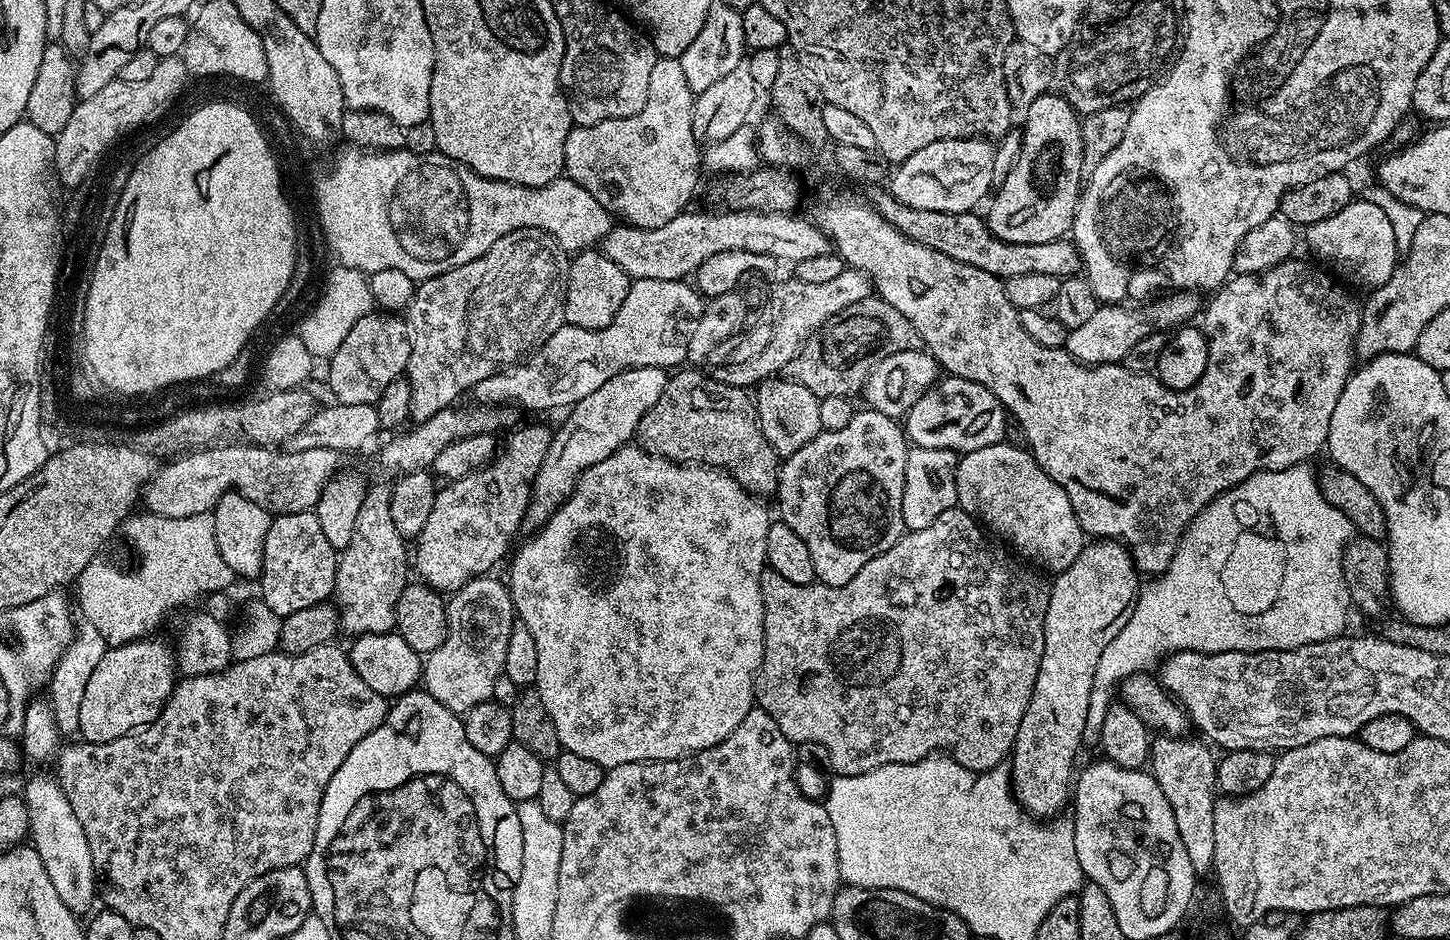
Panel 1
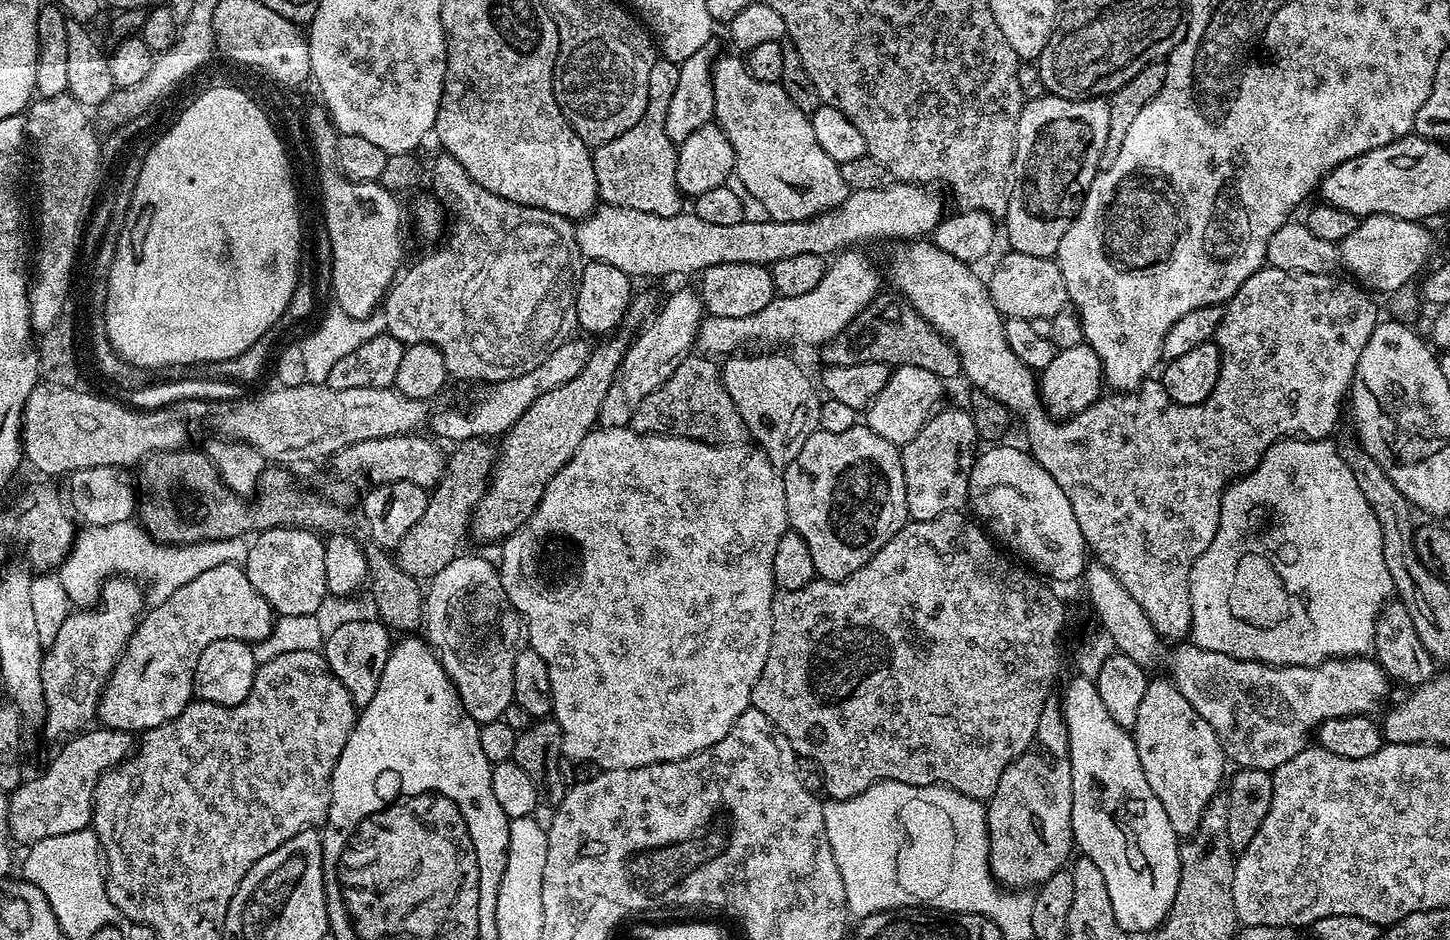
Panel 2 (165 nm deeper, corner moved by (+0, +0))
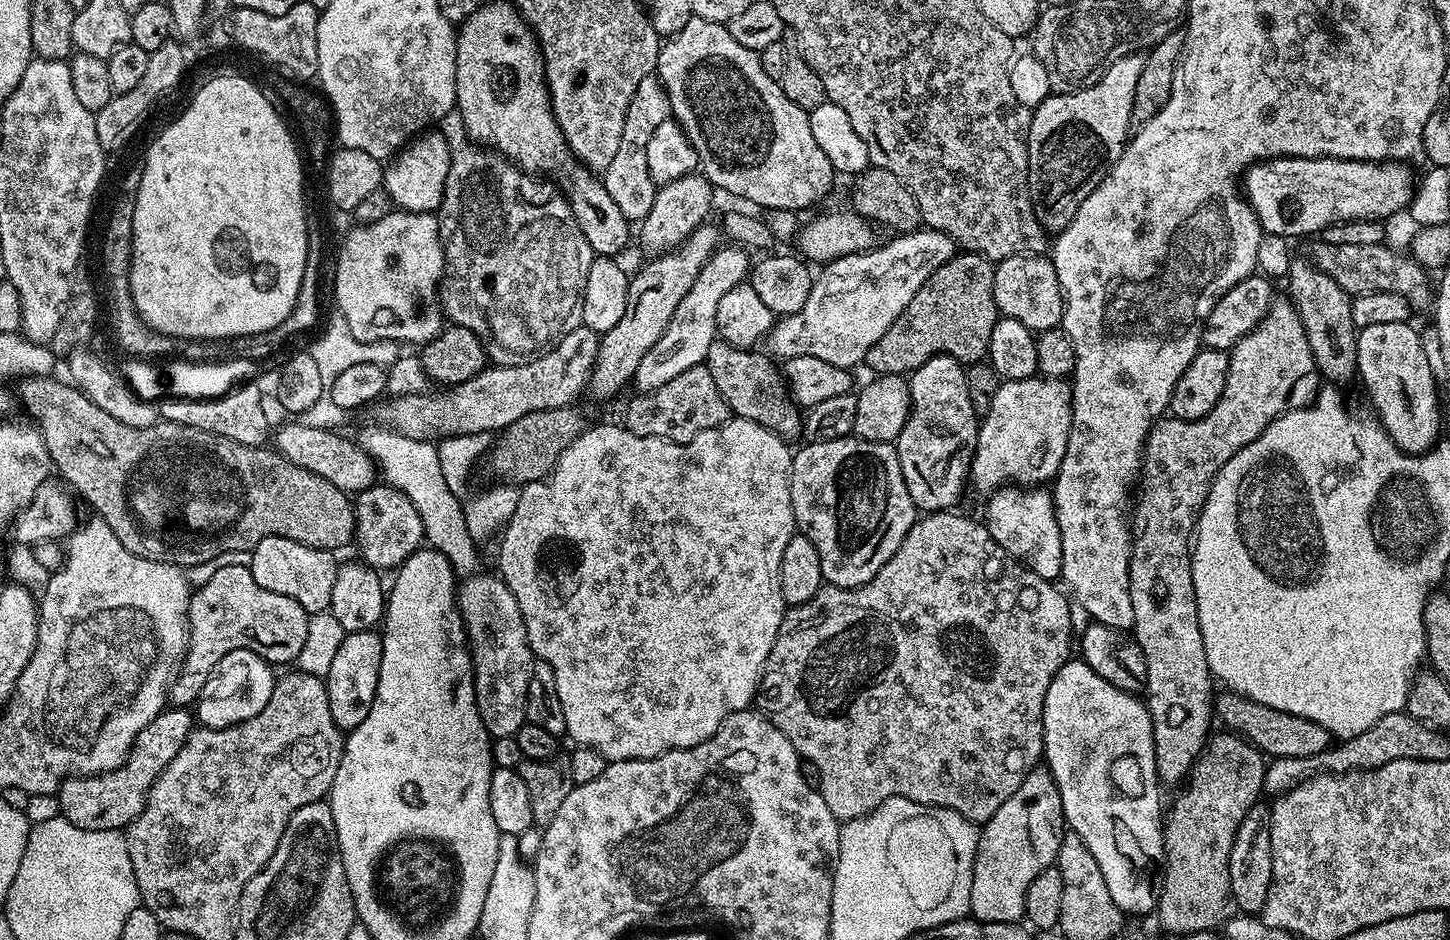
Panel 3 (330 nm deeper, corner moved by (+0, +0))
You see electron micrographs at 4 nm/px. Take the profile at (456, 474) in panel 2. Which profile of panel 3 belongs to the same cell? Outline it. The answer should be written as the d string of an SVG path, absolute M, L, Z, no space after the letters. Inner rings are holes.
M576 406L534 410L534 414L518 418L518 422L503 429L495 437L494 447L491 449L492 468L504 479L501 481L512 486L523 486L535 480L545 479L566 450L566 446L577 440L583 434L585 427L584 416Z

